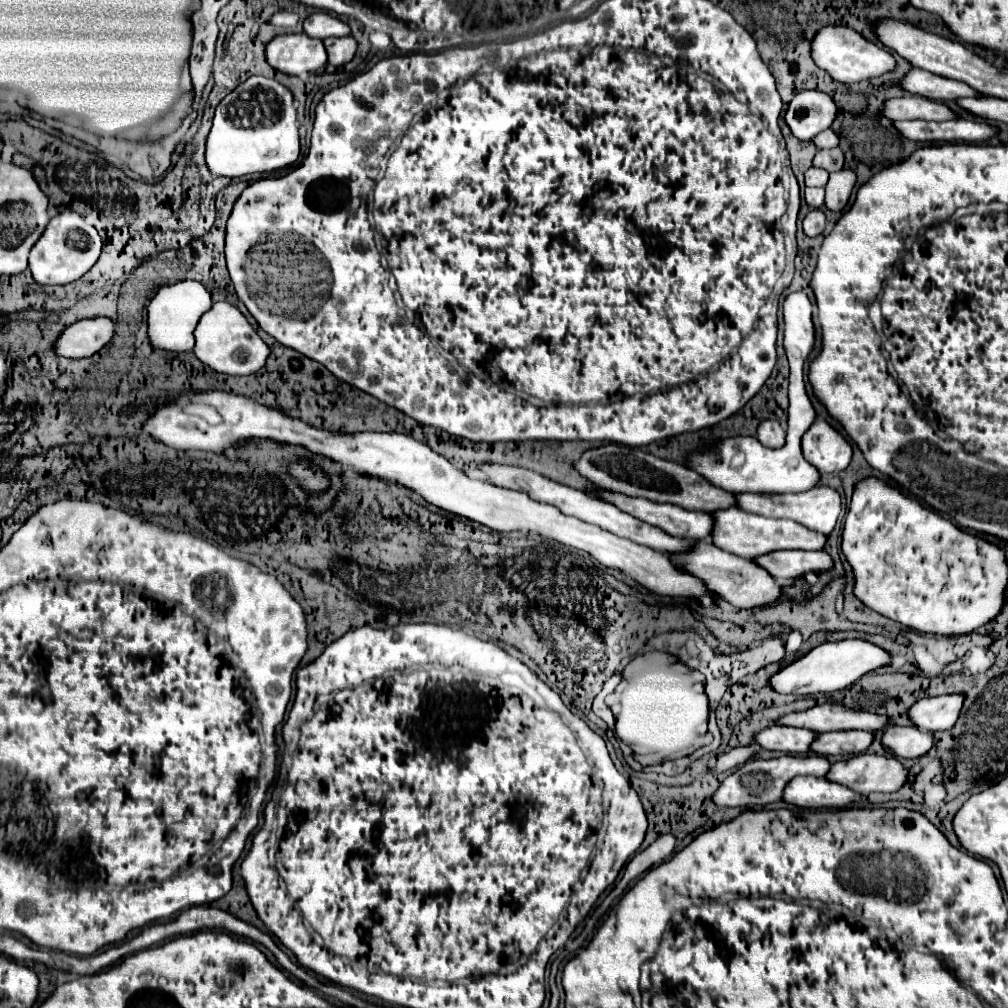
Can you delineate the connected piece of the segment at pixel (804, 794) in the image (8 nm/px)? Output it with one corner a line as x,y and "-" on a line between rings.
798,776
784,790
784,802
810,810
838,810
860,800
862,796
858,792
850,792
850,788
844,788
842,784
832,784
832,780
816,776

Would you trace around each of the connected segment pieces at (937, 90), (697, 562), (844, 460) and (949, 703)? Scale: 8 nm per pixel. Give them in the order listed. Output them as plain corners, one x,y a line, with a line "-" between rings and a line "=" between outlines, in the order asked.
914,68
910,74
906,74
900,84
904,90
930,98
930,100
958,100
964,96
982,96
964,82
936,76
932,72
920,70
920,68
=
700,540
692,552
676,556
676,562
690,574
704,580
712,592
716,592
718,596
722,596
722,600
736,608
758,608
764,604
772,604
772,600
778,600
782,596
782,584
776,582
776,578
770,576
764,568
756,566
752,560
732,556
704,540
=
818,418
802,436
802,450
804,458
822,474
846,470
852,458
850,442
824,418
=
944,694
924,698
910,708
910,720
924,732
950,730
964,706
964,694

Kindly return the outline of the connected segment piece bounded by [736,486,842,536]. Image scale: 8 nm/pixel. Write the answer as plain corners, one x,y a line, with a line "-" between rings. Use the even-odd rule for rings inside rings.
814,486
812,490
800,492
800,494
736,494
738,498
738,508
760,514
766,518
790,518
810,530
830,534
838,522
840,510
842,510
842,500
840,494
830,488
830,486

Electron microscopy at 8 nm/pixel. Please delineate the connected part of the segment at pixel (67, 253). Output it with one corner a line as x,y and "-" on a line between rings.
62,212
48,222
44,236
40,236
40,240
32,246
30,272
32,272
34,280
42,286
70,284
70,282
82,278
96,264
96,260
100,258
100,250
102,250
102,238
100,238
98,230
94,226
86,224
86,220
80,214

